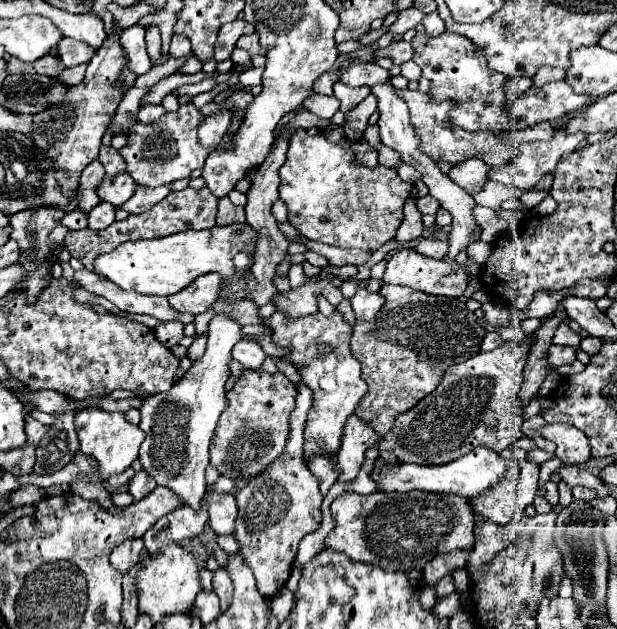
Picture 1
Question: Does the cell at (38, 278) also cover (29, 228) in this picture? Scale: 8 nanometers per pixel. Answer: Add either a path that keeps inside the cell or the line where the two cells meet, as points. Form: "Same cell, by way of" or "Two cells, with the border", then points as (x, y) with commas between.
Same cell, by way of (38, 273)

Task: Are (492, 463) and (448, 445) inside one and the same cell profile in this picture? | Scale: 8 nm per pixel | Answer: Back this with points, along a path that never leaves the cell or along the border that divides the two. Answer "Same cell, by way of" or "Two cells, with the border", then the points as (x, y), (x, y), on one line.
Two cells, with the border (399, 463), (439, 466), (448, 464), (452, 460), (457, 460), (479, 447), (489, 448), (499, 453)

